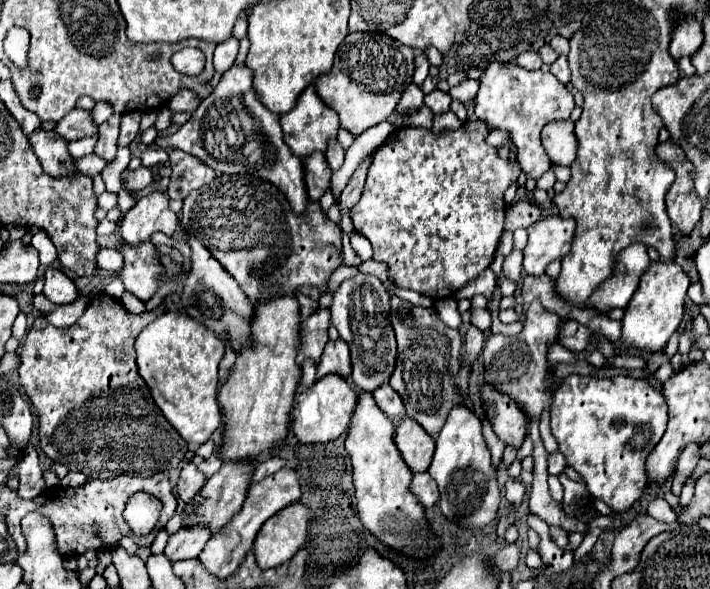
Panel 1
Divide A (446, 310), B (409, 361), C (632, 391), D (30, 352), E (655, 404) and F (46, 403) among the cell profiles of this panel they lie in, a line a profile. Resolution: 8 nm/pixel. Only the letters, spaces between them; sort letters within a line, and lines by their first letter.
A
B
C E
D F

